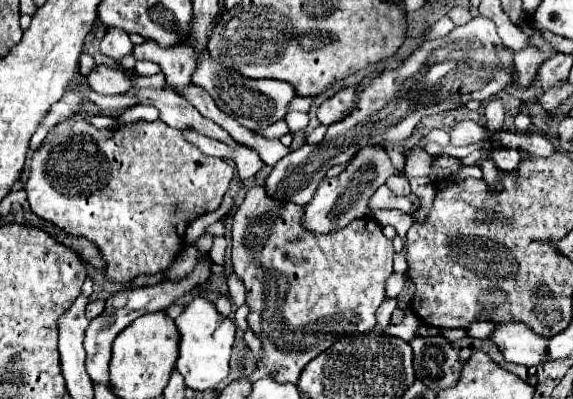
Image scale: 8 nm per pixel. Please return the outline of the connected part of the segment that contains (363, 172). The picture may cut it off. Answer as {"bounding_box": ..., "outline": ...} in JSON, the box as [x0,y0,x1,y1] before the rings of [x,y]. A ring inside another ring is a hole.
{"bounding_box":[301,147,413,243],"outline":[[[365,147],[365,151],[359,151],[359,155],[347,165],[347,169],[339,175],[339,179],[337,177],[323,177],[323,181],[319,183],[319,187],[315,191],[315,197],[305,205],[305,215],[303,215],[303,221],[301,221],[303,227],[307,231],[315,233],[315,235],[321,235],[321,233],[331,233],[335,229],[347,227],[355,219],[373,215],[373,219],[379,225],[393,225],[397,235],[405,243],[405,235],[407,235],[409,227],[413,225],[409,215],[405,215],[398,209],[390,211],[373,211],[373,209],[369,209],[369,197],[391,175],[397,175],[397,169],[391,165],[389,155],[381,147]]]}

